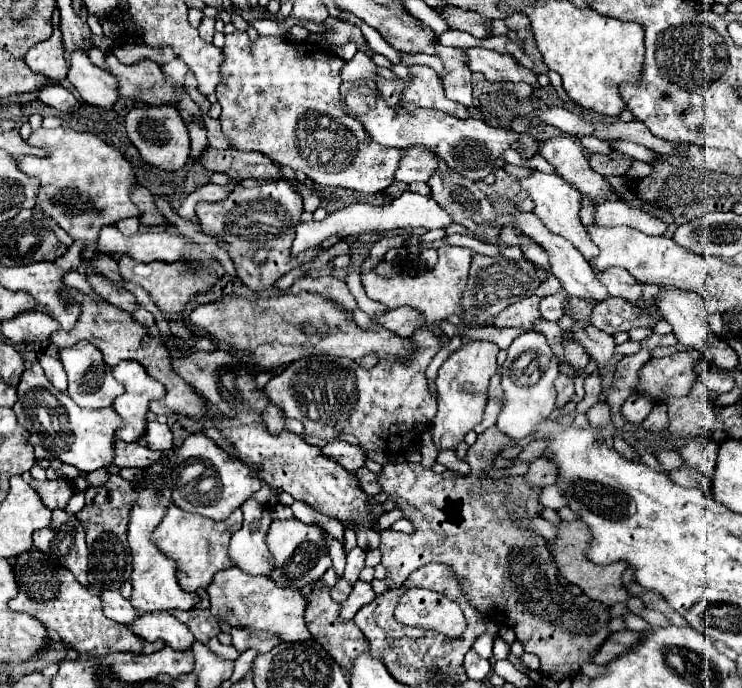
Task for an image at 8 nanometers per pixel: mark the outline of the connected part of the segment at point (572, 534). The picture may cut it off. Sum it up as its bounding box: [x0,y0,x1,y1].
[549,520,631,606]

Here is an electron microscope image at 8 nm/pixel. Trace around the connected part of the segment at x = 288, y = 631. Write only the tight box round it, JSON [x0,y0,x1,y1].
[207,568,311,642]

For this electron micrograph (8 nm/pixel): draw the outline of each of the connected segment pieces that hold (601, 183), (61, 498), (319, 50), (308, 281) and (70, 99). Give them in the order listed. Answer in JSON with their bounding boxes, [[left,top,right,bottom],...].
[[539,136,613,202],[31,480,75,508],[215,34,399,192],[291,276,357,312],[39,84,79,114]]

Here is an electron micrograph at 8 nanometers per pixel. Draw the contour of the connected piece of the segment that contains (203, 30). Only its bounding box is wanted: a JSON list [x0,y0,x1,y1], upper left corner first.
[199,18,215,42]

